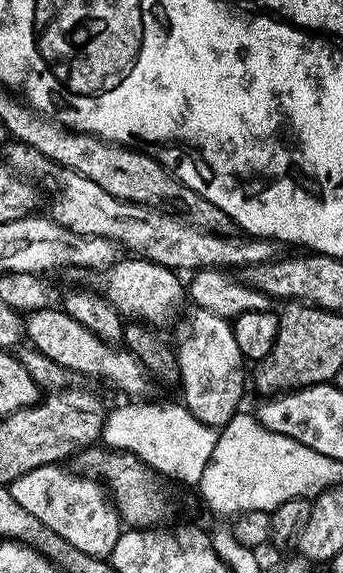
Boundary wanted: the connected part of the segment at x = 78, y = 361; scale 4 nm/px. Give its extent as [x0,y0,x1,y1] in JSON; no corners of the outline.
[24,306,150,398]

